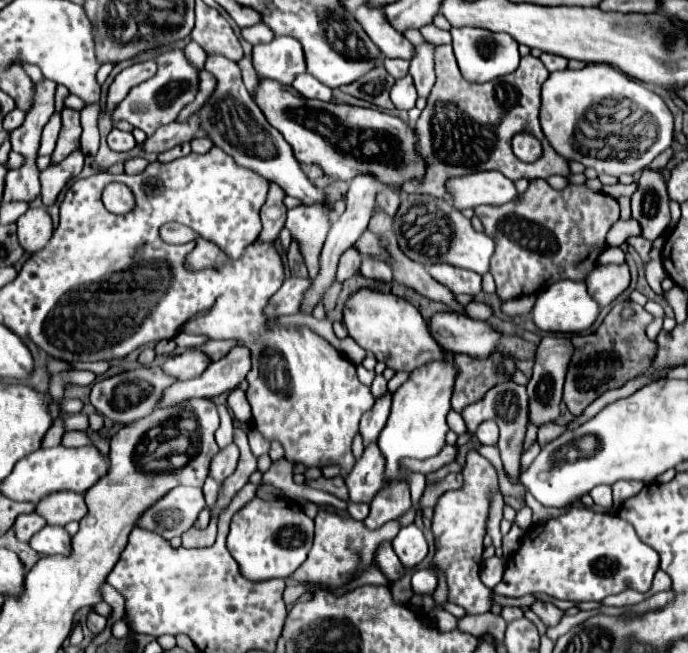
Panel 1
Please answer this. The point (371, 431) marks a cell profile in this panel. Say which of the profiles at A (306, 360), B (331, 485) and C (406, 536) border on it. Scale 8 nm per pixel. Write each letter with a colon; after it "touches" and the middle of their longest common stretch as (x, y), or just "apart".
A: touches (363, 413)
B: apart
C: apart

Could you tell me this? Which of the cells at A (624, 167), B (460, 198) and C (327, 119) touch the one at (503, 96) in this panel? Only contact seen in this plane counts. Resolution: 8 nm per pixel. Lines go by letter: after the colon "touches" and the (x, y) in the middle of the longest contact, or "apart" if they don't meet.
A: touches (540, 124)
B: touches (480, 171)
C: touches (418, 151)

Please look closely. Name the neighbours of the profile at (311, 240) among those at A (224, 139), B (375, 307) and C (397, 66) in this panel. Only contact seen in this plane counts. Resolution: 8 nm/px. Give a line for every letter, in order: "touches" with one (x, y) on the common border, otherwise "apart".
A: touches (311, 204)
B: apart
C: apart

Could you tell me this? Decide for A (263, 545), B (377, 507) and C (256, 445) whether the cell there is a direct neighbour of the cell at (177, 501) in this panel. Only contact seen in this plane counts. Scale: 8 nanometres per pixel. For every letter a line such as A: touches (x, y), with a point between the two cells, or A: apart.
A: apart
B: apart
C: apart

